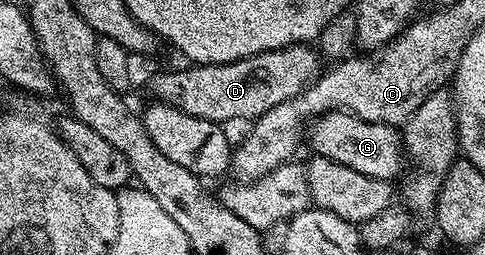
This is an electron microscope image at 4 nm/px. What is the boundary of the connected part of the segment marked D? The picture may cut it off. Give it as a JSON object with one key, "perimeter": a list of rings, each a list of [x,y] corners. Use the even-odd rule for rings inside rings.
{"perimeter":[[[289,45],[286,49],[273,49],[264,51],[260,55],[245,57],[232,63],[223,65],[195,65],[191,64],[190,69],[174,69],[171,73],[162,73],[154,82],[151,83],[150,89],[158,93],[159,102],[171,105],[174,109],[184,111],[184,115],[192,115],[196,119],[208,119],[219,123],[226,121],[246,121],[253,123],[257,121],[260,115],[272,111],[276,103],[284,103],[296,95],[300,95],[314,84],[320,76],[320,54],[317,48],[305,45]]]}

